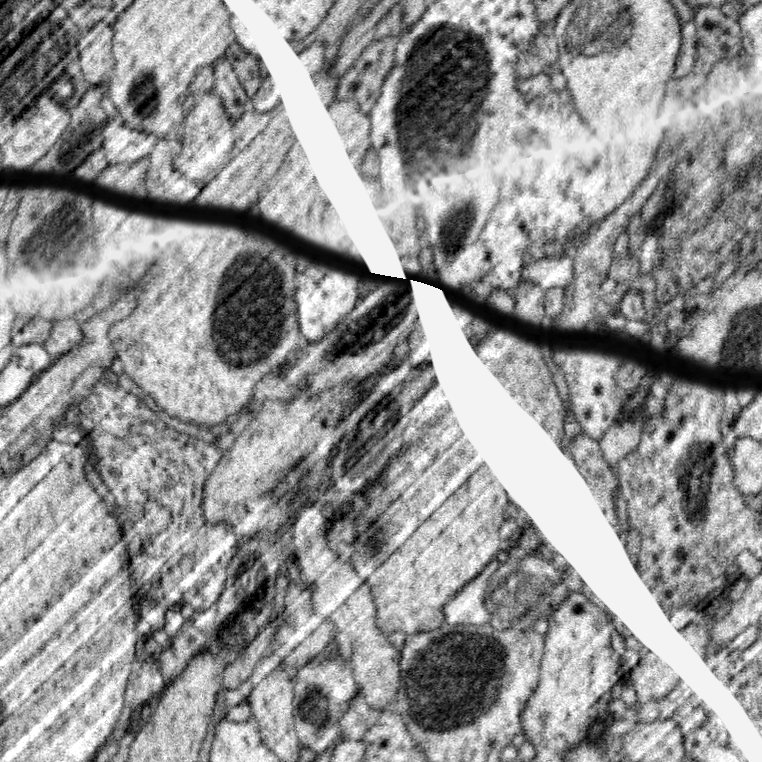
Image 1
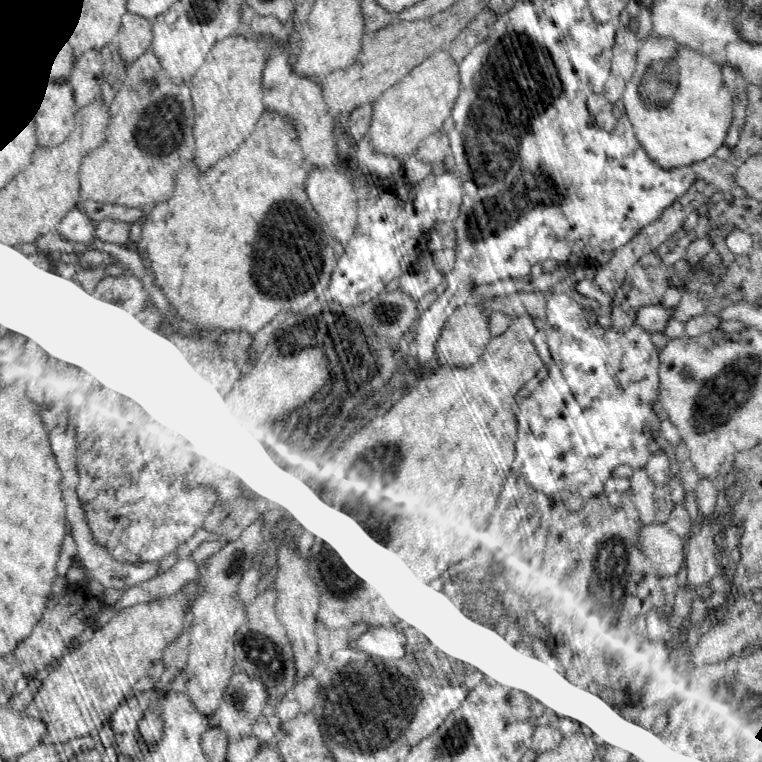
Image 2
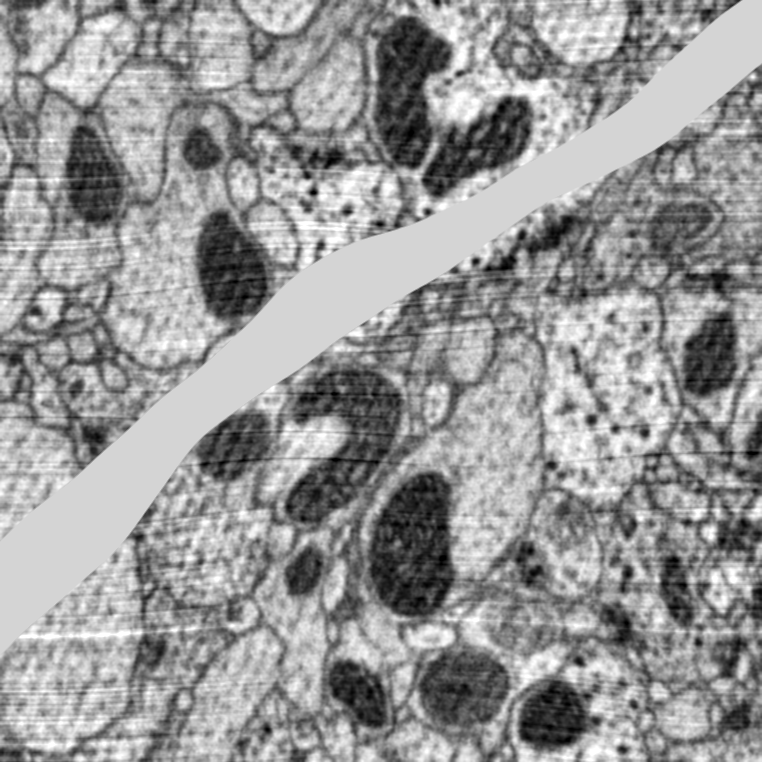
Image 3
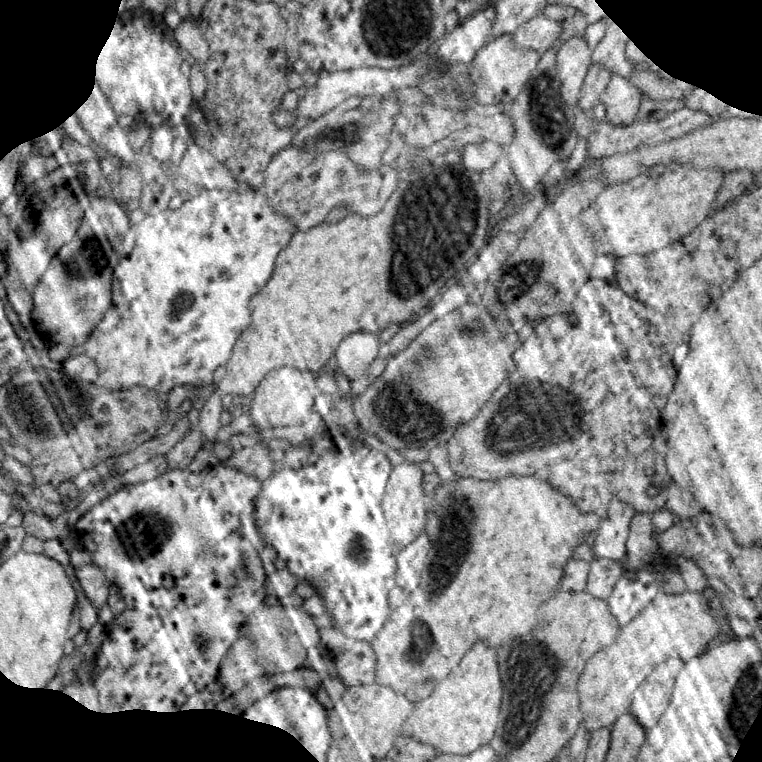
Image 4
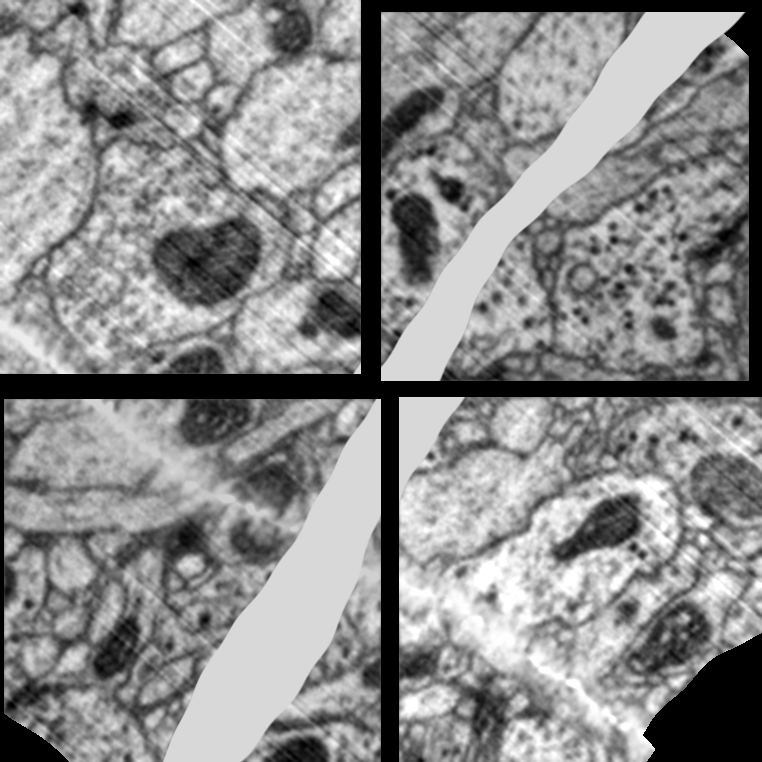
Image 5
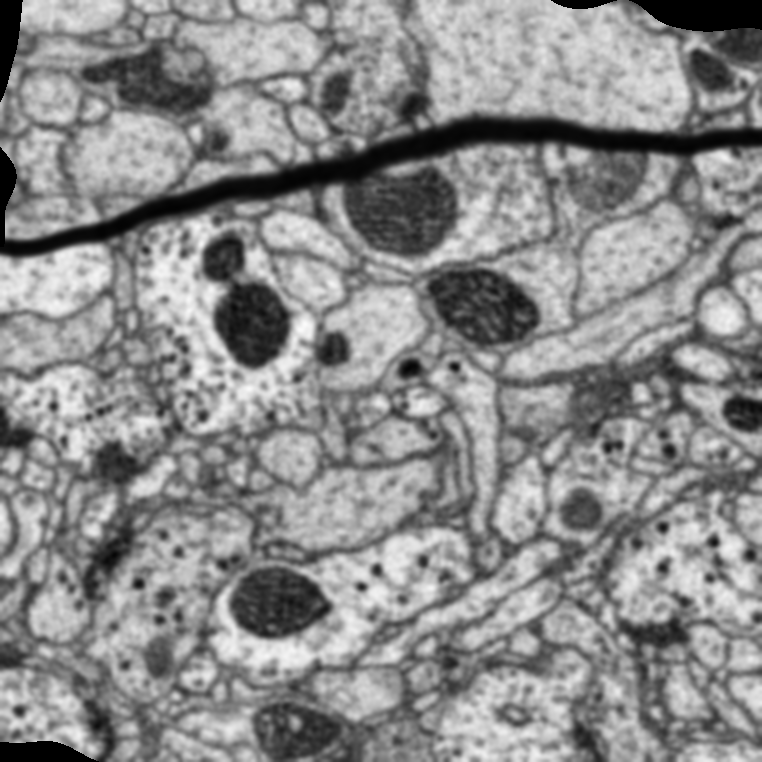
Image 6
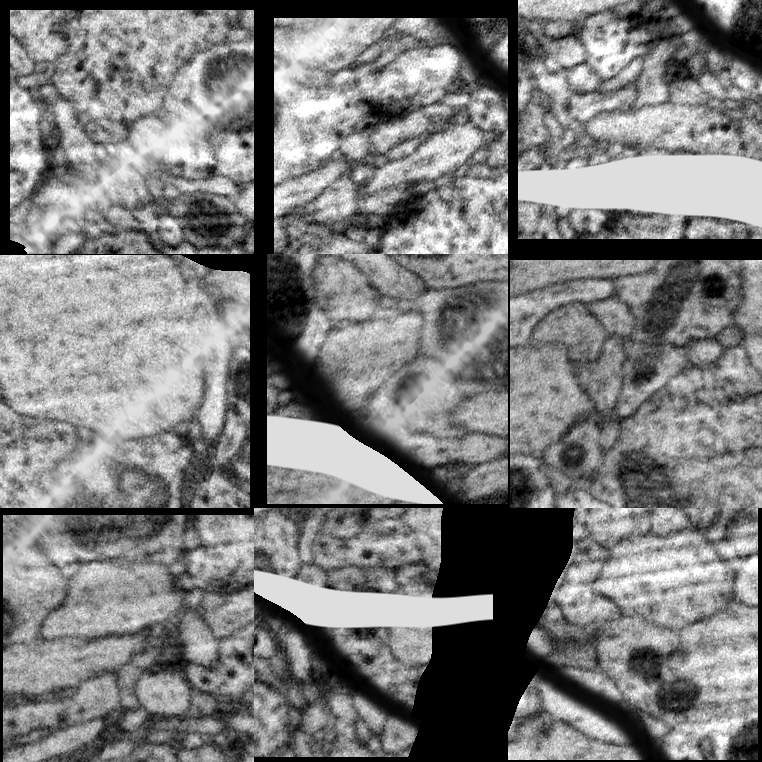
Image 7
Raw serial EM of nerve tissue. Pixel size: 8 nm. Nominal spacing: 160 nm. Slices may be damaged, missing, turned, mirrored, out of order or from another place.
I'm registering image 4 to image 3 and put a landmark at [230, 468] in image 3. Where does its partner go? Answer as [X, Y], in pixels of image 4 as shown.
[558, 395]

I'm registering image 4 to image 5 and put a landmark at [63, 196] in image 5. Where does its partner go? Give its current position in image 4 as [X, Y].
[678, 438]

